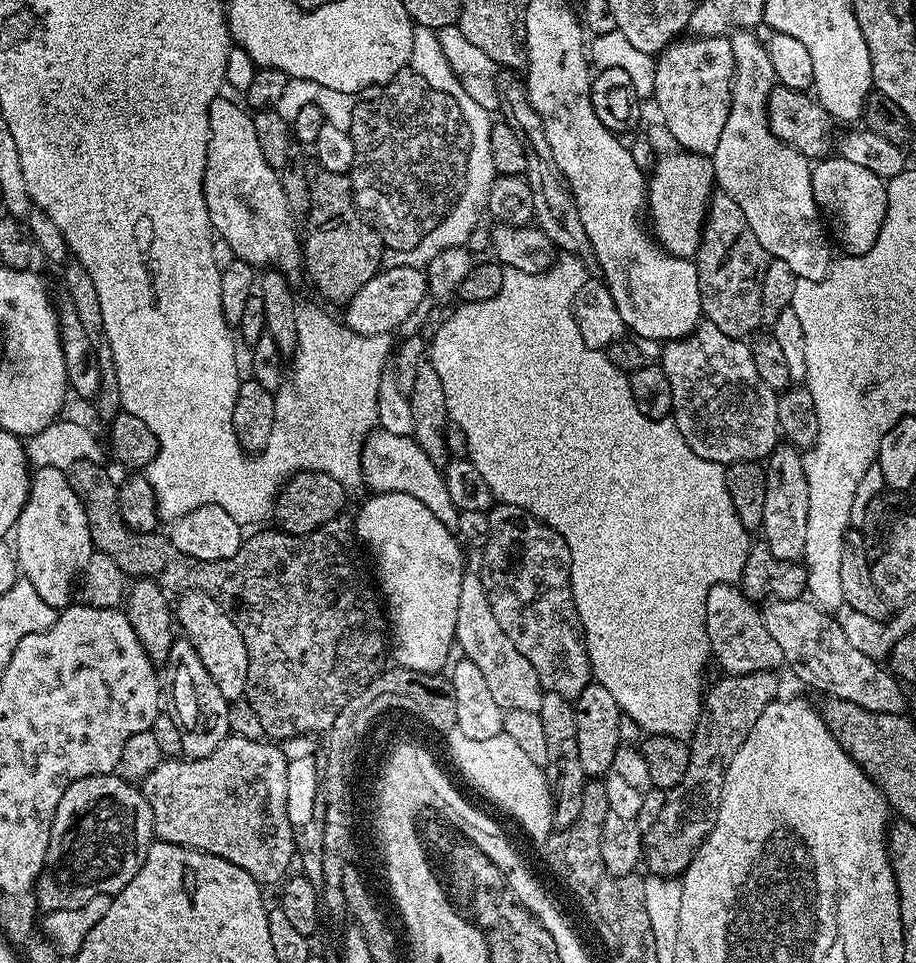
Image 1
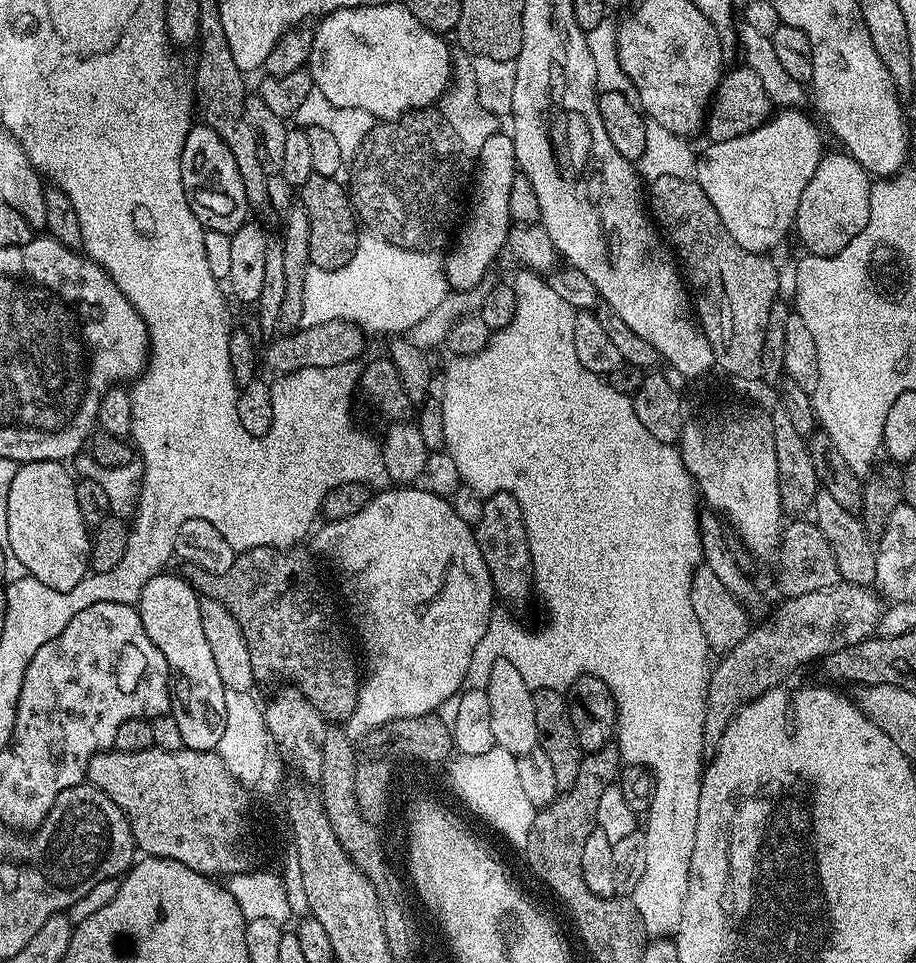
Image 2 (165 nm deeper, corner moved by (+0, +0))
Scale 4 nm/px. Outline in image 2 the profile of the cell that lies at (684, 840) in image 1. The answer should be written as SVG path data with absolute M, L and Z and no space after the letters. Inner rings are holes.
M839 583L826 586L822 590L810 590L810 594L802 594L785 599L784 605L776 612L776 617L761 628L753 627L738 646L723 653L719 657L720 665L711 669L708 678L708 701L706 702L706 722L704 723L705 749L715 749L719 744L726 726L738 714L743 704L757 700L764 692L781 687L784 680L799 664L808 664L811 660L834 654L838 650L846 650L858 642L869 639L877 631L882 611L881 597L871 587L863 588L857 584Z

